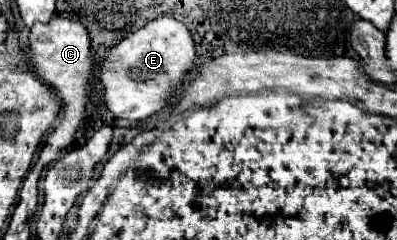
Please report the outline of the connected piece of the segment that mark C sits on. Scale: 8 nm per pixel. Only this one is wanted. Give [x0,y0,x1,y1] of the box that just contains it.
[29,17,93,149]

